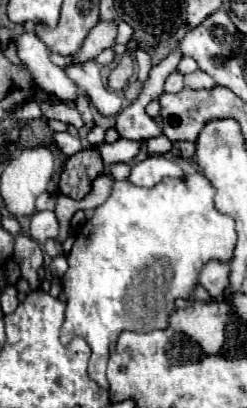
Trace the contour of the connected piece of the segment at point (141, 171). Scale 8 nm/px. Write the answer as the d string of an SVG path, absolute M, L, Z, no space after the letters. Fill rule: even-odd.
M161 154L161 156L151 156L145 162L133 164L127 180L135 186L151 188L157 182L161 182L165 176L179 176L179 174L181 174L181 168L173 162L173 156Z

